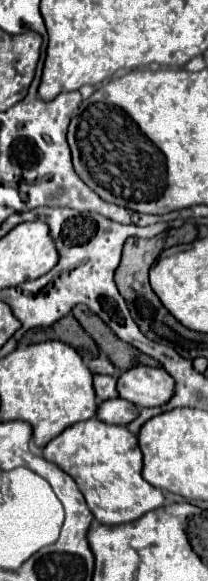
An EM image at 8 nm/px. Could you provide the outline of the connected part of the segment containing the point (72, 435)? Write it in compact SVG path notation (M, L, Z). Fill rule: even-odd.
M100 419L82 421L52 439L44 447L44 459L62 467L80 487L94 519L102 525L122 525L144 517L164 505L164 493L142 477L142 451L138 437L126 427L108 425Z

